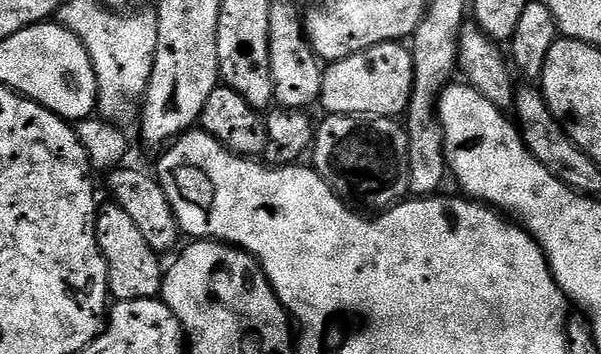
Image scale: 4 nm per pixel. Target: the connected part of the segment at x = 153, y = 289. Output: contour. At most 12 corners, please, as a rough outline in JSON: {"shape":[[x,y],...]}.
{"shape":[[125,208],[97,210],[114,301],[161,296],[163,264]]}

